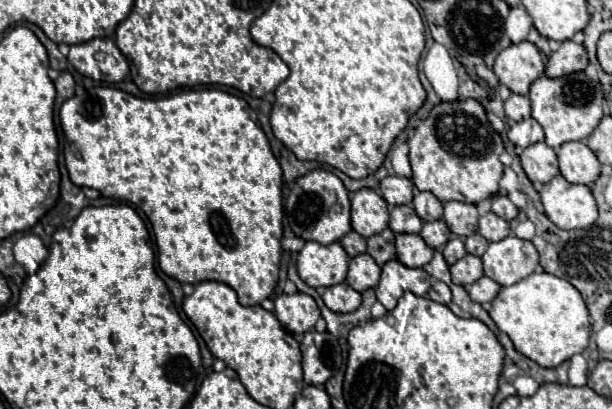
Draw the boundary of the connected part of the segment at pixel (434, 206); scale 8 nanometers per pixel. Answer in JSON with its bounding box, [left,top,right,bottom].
[413,193,443,221]

